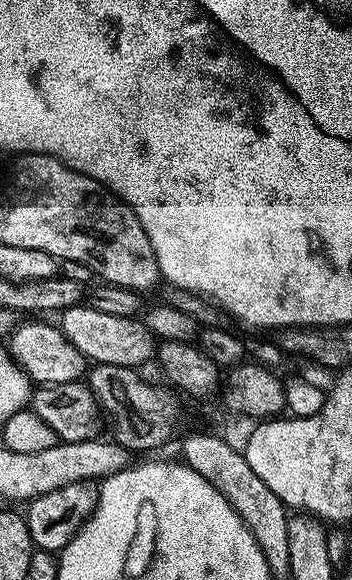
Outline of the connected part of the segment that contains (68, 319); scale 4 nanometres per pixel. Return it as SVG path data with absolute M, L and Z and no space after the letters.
M71 304L62 311L63 334L92 363L101 366L130 366L143 368L157 354L157 337L138 317L109 316L109 312L97 312L90 304Z

